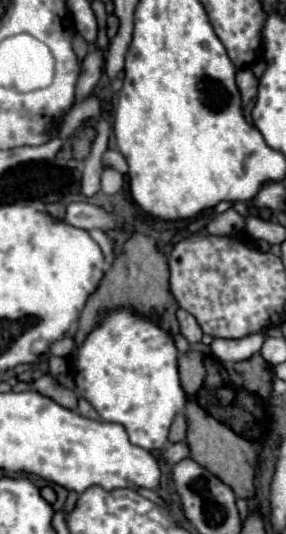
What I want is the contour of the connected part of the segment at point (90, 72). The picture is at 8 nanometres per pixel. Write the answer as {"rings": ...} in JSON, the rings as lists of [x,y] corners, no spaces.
{"rings":[[[96,47],[82,61],[82,73],[80,73],[80,79],[76,85],[76,103],[80,103],[86,95],[92,93],[94,85],[98,83],[98,79],[102,75],[102,67],[104,67],[104,53]]]}

